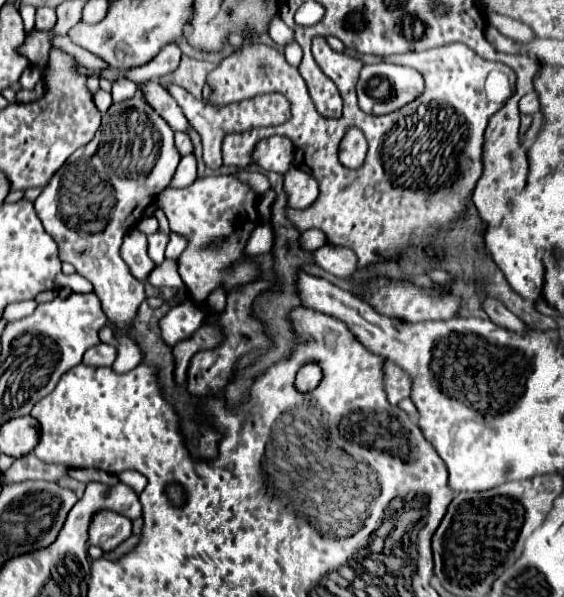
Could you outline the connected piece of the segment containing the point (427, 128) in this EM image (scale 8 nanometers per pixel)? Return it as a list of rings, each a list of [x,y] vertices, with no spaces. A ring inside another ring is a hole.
[[[321,36],[313,38],[313,56],[323,74],[331,78],[341,92],[343,116],[337,120],[319,116],[299,70],[291,66],[277,48],[259,42],[245,44],[241,50],[223,58],[221,64],[207,74],[207,86],[211,88],[207,102],[213,106],[227,106],[265,92],[281,92],[289,98],[293,110],[289,122],[227,134],[222,144],[223,164],[243,169],[254,163],[251,152],[259,140],[273,135],[287,136],[297,150],[297,158],[303,158],[303,164],[319,182],[319,196],[309,208],[285,208],[289,222],[301,232],[319,228],[325,232],[327,242],[351,248],[357,254],[361,268],[381,256],[395,254],[401,246],[413,240],[423,240],[439,224],[455,220],[457,214],[463,212],[465,198],[473,192],[483,172],[481,148],[487,120],[503,106],[503,102],[493,102],[487,96],[485,80],[489,72],[495,70],[507,74],[513,88],[515,72],[501,62],[483,60],[463,44],[385,56],[385,62],[419,70],[425,80],[425,90],[415,102],[409,102],[391,114],[371,116],[357,106],[355,96],[357,74],[353,72],[353,66],[363,66],[363,62],[343,52],[335,52]],[[353,126],[359,128],[369,142],[367,158],[363,166],[355,170],[339,162],[341,134]]]

